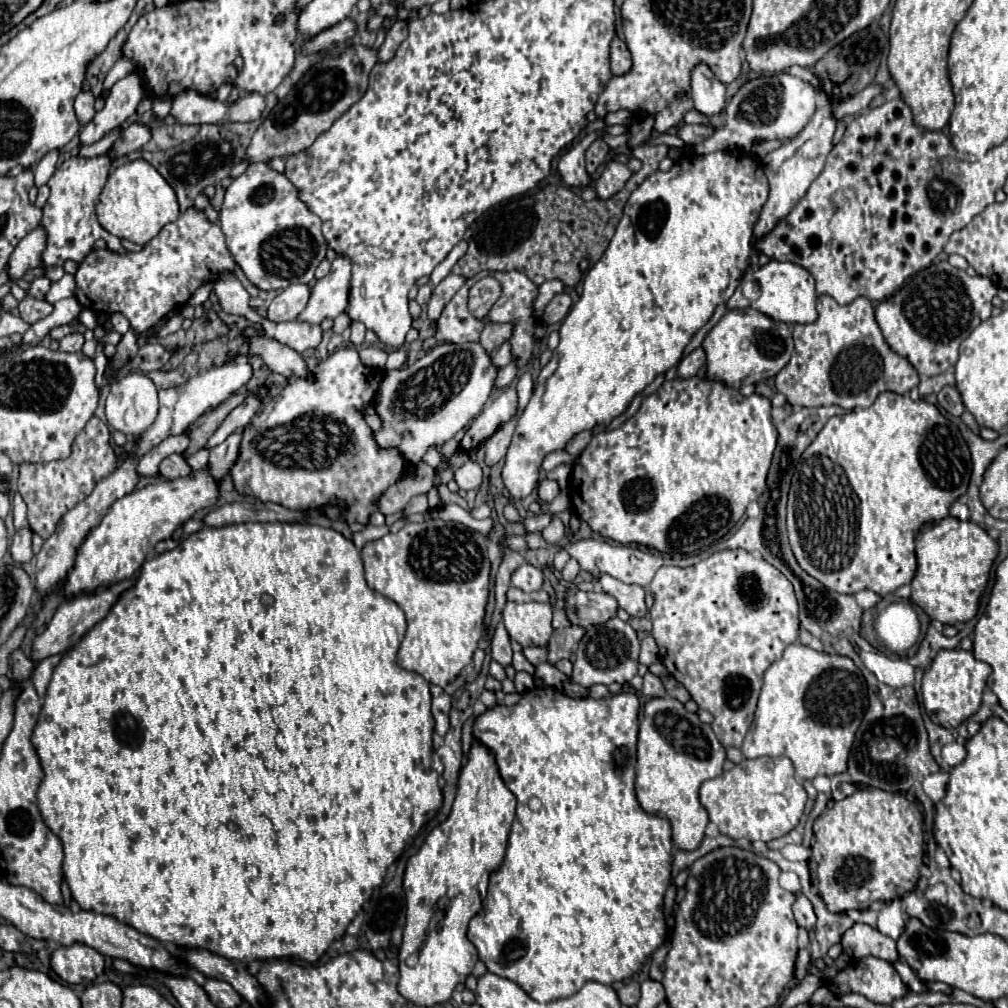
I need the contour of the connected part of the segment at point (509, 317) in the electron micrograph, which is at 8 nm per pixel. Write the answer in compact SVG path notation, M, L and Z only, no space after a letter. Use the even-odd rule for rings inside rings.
M494 271L490 275L494 275L502 283L502 295L494 303L494 307L490 309L486 319L494 321L494 323L512 323L512 327L514 327L512 329L512 337L508 339L508 343L512 345L512 359L518 363L518 367L524 367L530 361L532 351L534 351L534 343L536 343L536 335L534 333L536 333L538 319L534 317L532 303L538 297L538 285L534 285L534 281L530 281L520 271Z

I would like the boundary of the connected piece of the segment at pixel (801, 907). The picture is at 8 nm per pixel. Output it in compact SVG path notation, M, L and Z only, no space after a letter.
M796 893L796 903L792 905L792 911L794 911L796 923L802 929L806 929L806 931L814 931L816 929L816 915L812 911L812 903L802 893Z

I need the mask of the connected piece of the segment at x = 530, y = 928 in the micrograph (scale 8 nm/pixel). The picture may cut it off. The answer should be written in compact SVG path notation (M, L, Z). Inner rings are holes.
M538 687L522 695L524 699L514 705L498 705L488 709L484 715L474 719L472 735L484 743L490 753L496 757L496 765L500 777L504 779L506 787L516 795L516 819L512 823L512 833L508 839L508 849L500 871L492 873L488 895L484 907L468 925L468 939L478 949L480 961L486 969L498 977L510 979L518 983L532 999L540 1003L548 1003L554 999L564 999L574 995L586 981L598 981L604 985L612 985L616 981L624 981L626 977L634 975L644 961L664 943L666 939L666 921L662 913L664 893L670 885L670 867L672 867L672 839L670 839L670 821L646 813L640 803L636 801L634 793L634 779L636 779L636 743L638 743L638 697L632 691L622 691L618 695L608 695L606 699L592 699L592 697L568 697L558 689L544 689Z

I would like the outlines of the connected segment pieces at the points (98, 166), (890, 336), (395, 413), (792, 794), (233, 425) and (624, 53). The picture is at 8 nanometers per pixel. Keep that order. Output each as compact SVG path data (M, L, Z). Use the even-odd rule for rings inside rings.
M100 155L94 159L84 159L84 157L70 157L66 159L50 177L48 187L50 187L50 197L44 205L44 217L42 217L42 227L46 231L46 249L42 253L42 263L44 271L64 265L66 259L75 259L81 263L84 257L92 251L92 245L96 239L104 239L108 247L116 253L124 253L124 247L120 245L120 239L110 235L96 219L94 215L94 203L108 179L112 161L108 155Z
M940 261L940 263L934 263L926 269L922 269L920 273L916 273L912 279L908 279L908 283L902 289L898 289L892 297L882 301L876 307L876 321L882 329L884 339L890 345L890 349L896 351L898 355L902 355L904 359L908 359L920 375L932 377L932 375L940 375L940 373L948 371L958 361L960 343L982 321L986 321L990 317L994 295L996 295L996 285L988 277L980 277L980 275L970 277L966 271L952 267L948 261Z
M442 343L430 349L430 365L422 365L420 361L410 367L402 367L398 371L386 371L374 399L374 409L382 421L382 427L374 431L378 447L396 449L408 465L416 465L430 447L444 445L458 431L462 431L466 425L474 421L474 417L482 411L484 403L490 397L494 379L496 379L496 367L490 363L490 357L480 343L462 343L462 345Z
M758 757L758 759L744 759L734 769L724 771L720 777L704 781L700 787L700 803L706 809L710 821L718 825L722 835L728 835L732 839L746 837L750 841L756 841L756 839L772 841L776 837L786 835L798 825L804 811L804 803L806 803L806 791L800 785L800 781L796 781L794 765L788 757L776 757L776 759Z
M254 395L254 397L248 397L240 407L236 407L226 419L224 423L216 429L216 433L206 441L206 449L214 449L216 445L220 445L222 441L226 441L228 435L236 433L238 429L244 429L252 417L258 413L258 407L260 407L260 399Z
M618 37L612 41L612 47L610 47L610 65L612 65L614 75L628 73L630 65L632 65L630 51L626 49L626 43L622 39L618 39Z

